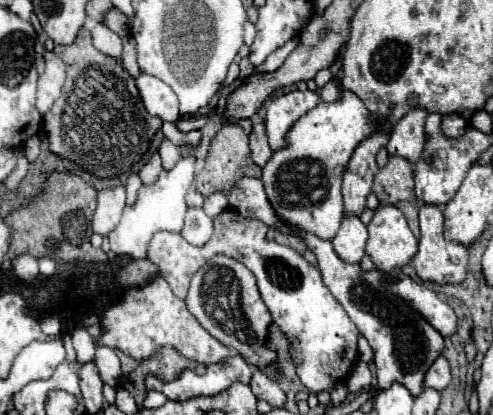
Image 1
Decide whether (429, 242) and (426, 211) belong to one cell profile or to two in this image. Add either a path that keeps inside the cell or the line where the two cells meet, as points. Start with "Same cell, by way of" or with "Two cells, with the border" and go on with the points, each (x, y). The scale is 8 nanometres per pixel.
Same cell, by way of (423, 221)

